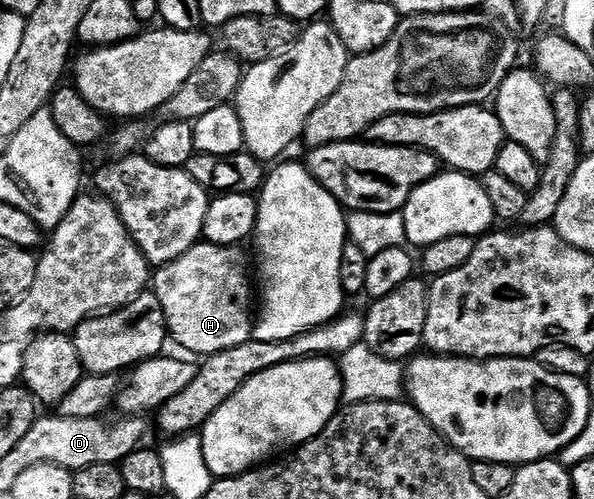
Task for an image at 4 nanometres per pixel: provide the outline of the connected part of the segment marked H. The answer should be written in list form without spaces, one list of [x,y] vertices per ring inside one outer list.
[[[199,241],[190,252],[178,256],[178,260],[159,267],[154,274],[154,292],[168,317],[168,332],[188,350],[211,356],[226,352],[226,348],[238,348],[254,338],[254,278],[248,275],[248,258],[240,246],[219,246],[213,242]]]

